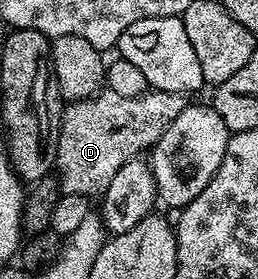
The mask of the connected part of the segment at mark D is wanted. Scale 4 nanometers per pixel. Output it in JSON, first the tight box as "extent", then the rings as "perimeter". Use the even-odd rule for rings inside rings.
{"extent":[53,89,188,196],"perimeter":[[[100,89],[87,99],[67,103],[59,115],[59,140],[55,146],[53,168],[60,192],[65,195],[102,196],[117,169],[140,152],[150,152],[161,133],[177,121],[188,105],[188,100],[182,95],[154,89],[144,91],[138,99]]]}

